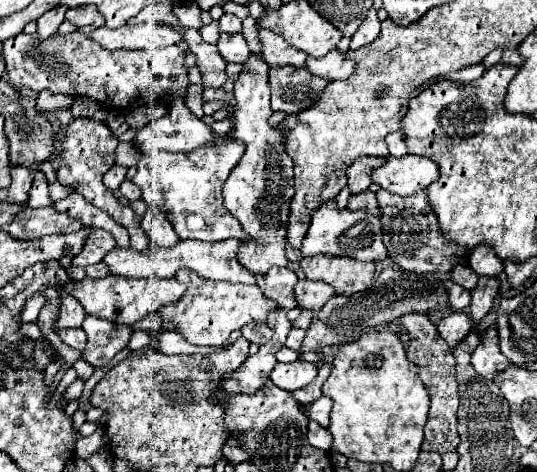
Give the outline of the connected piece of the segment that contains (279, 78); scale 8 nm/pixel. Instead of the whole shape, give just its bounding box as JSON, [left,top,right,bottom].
[269,67,329,115]

